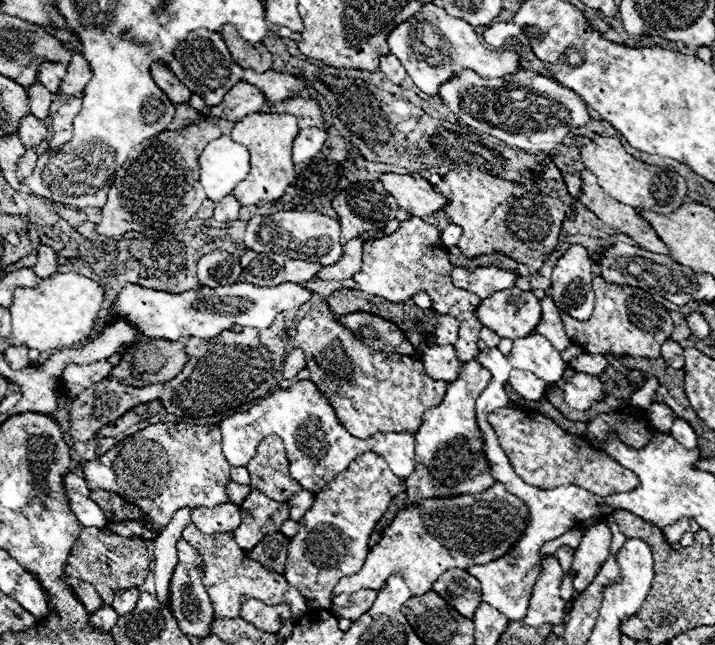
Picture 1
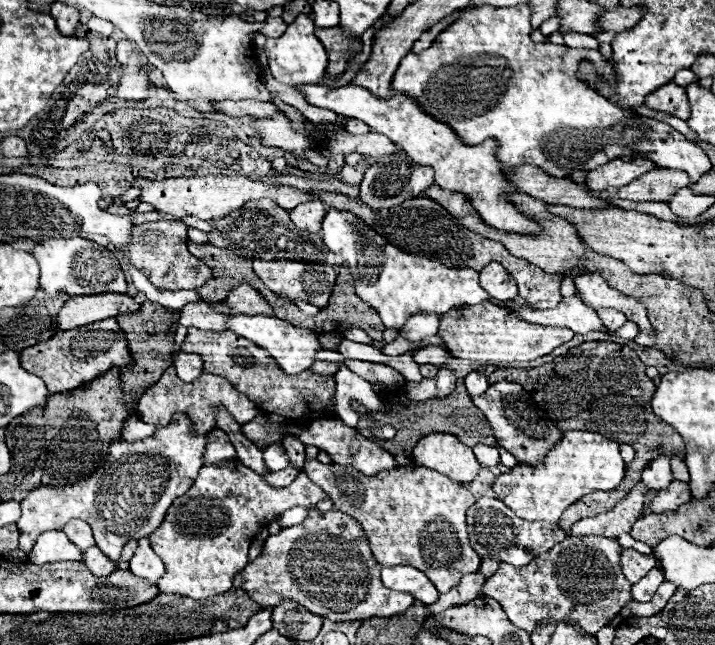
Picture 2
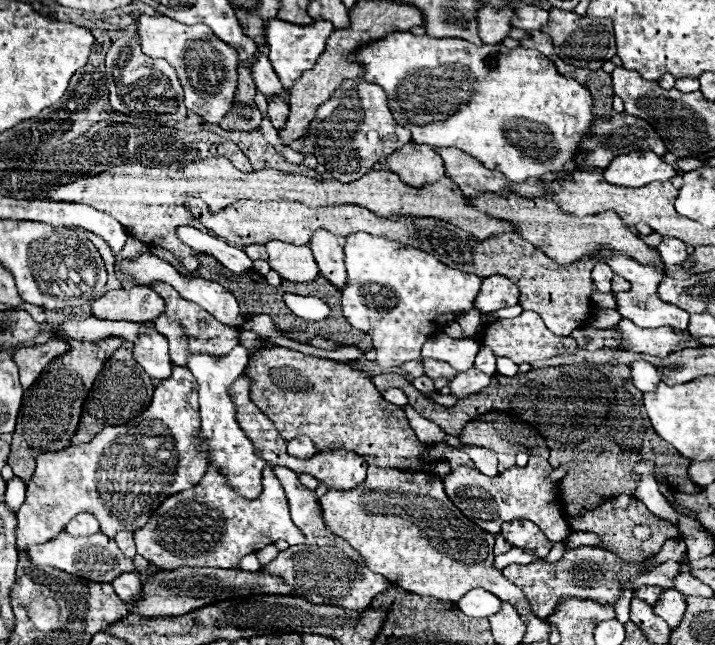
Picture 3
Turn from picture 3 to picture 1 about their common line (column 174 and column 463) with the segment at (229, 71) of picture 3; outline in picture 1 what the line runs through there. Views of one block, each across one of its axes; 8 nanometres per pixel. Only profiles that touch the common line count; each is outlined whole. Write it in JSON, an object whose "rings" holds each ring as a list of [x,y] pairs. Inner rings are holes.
{"rings":[[[424,4],[420,12],[394,28],[388,36],[388,46],[390,52],[404,64],[412,82],[428,96],[438,96],[440,84],[452,80],[464,68],[482,74],[482,78],[500,78],[506,74],[516,74],[522,68],[516,52],[482,46],[482,38],[470,24],[448,16],[444,8],[436,4]]]}

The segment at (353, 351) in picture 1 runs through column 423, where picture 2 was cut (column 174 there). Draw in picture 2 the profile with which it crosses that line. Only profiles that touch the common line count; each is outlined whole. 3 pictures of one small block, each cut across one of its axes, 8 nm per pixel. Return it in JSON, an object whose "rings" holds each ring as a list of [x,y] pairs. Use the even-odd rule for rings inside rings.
{"rings":[[[170,366],[162,374],[162,378],[140,396],[140,400],[136,404],[136,416],[140,416],[140,420],[150,422],[150,424],[168,426],[172,422],[174,414],[186,414],[192,420],[192,432],[200,436],[200,434],[210,432],[216,426],[216,410],[220,410],[220,408],[230,412],[230,416],[238,424],[246,424],[246,422],[254,420],[258,416],[258,412],[260,412],[256,408],[256,404],[250,402],[246,396],[242,396],[226,378],[204,372],[198,380],[186,384],[186,382],[178,380],[176,368]]]}

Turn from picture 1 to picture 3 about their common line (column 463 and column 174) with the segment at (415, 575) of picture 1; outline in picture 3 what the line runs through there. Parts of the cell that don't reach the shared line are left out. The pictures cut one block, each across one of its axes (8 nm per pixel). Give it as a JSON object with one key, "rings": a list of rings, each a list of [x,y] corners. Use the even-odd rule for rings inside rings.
{"rings":[[[216,466],[206,470],[206,476],[186,492],[166,498],[148,524],[134,532],[138,554],[158,568],[224,568],[238,570],[238,560],[258,552],[276,540],[302,544],[302,532],[292,524],[288,500],[270,466],[262,472],[262,492],[256,500],[238,496],[228,484],[226,474]]]}

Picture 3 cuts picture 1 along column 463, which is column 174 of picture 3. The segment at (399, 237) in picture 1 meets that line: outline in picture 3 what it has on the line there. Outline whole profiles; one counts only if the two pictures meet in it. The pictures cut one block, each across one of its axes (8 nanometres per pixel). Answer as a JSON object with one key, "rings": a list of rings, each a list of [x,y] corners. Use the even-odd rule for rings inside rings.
{"rings":[[[154,282],[154,284],[146,284],[146,286],[152,288],[154,292],[158,292],[166,300],[164,312],[154,320],[154,328],[168,338],[170,358],[172,358],[174,364],[186,368],[186,360],[194,354],[206,352],[214,358],[220,358],[220,356],[226,356],[232,348],[238,346],[238,340],[234,336],[234,328],[226,328],[224,324],[214,320],[214,316],[210,316],[206,310],[202,310],[198,304],[184,300],[172,286],[168,286],[164,282]]]}

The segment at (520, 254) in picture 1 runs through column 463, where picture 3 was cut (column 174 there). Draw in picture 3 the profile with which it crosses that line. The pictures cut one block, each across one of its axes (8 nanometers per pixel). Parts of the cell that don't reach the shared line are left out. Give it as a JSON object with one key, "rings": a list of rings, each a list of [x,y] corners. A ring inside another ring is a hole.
{"rings":[[[206,158],[188,164],[180,170],[160,170],[140,164],[120,164],[108,172],[100,172],[90,178],[78,178],[72,184],[62,188],[54,188],[46,192],[48,200],[62,202],[78,202],[88,204],[100,212],[116,218],[128,234],[146,242],[168,248],[182,262],[184,272],[192,272],[198,268],[196,250],[186,248],[176,236],[174,230],[182,224],[196,226],[190,212],[184,208],[188,198],[200,198],[208,204],[210,212],[216,214],[222,208],[238,202],[238,200],[254,200],[254,202],[272,202],[272,200],[298,200],[310,206],[330,206],[330,204],[362,204],[378,216],[388,214],[412,214],[412,216],[434,216],[438,220],[446,220],[456,224],[458,228],[474,234],[478,240],[488,240],[492,236],[518,232],[518,228],[506,220],[492,218],[474,206],[468,204],[468,198],[460,192],[458,184],[446,176],[434,184],[412,188],[404,184],[396,174],[386,170],[370,170],[360,180],[342,184],[338,180],[316,180],[300,174],[284,174],[278,170],[258,170],[258,172],[240,172],[228,158]]]}

